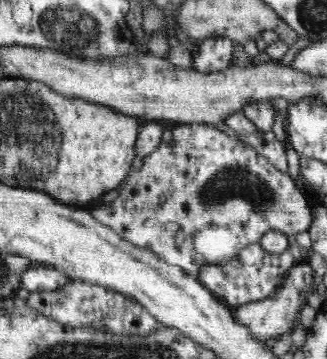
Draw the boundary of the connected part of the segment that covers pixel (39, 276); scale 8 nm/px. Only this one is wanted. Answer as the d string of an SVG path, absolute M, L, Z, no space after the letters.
M33 261L29 270L22 274L20 286L30 293L52 291L61 288L68 280L67 274L59 273L51 265Z

